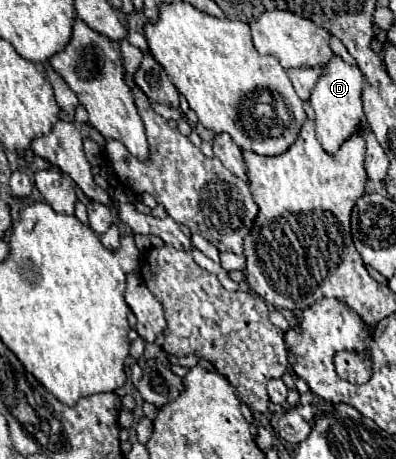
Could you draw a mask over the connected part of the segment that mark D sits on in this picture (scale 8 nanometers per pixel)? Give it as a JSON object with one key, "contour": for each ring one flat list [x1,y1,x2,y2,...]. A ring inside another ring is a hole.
{"contour":[[334,54,330,58,330,62,324,66,324,72,312,90,310,102,316,112,316,134,318,134,318,140,326,152,330,152,330,154,336,152,340,148,340,144,356,132,360,120,364,118,362,98,360,98,362,86,364,84,362,84,360,68,346,64,340,56]]}

